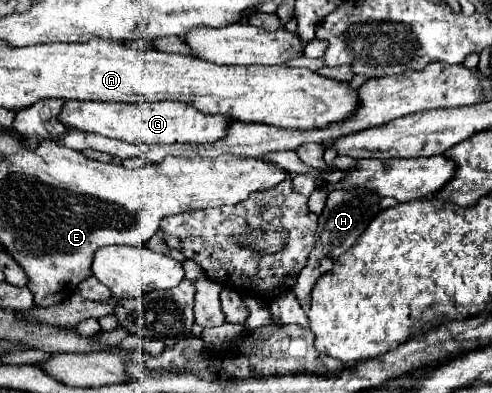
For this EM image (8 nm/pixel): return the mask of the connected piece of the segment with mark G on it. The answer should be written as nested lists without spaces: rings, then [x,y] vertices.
[[[64,101],[58,121],[66,127],[76,127],[80,131],[92,131],[98,135],[106,135],[110,139],[126,141],[126,143],[142,143],[142,145],[170,145],[170,143],[210,143],[218,141],[226,135],[228,117],[222,115],[202,115],[190,105],[180,105],[180,101],[158,101],[158,103],[96,103],[96,101]]]

